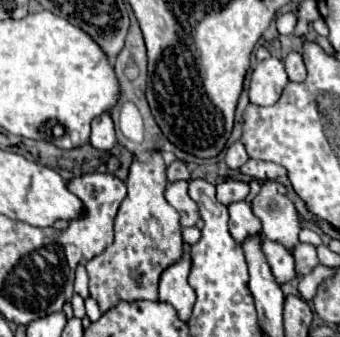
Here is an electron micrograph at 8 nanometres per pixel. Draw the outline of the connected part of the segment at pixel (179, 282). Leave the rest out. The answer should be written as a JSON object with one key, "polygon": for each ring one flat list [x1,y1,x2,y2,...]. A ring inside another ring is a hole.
{"polygon":[[184,242,184,254,180,256,178,262,168,266,160,274,158,286,160,300,172,304,182,320,190,318,192,302,196,300,196,294,188,284,188,274,190,274,190,244]]}

